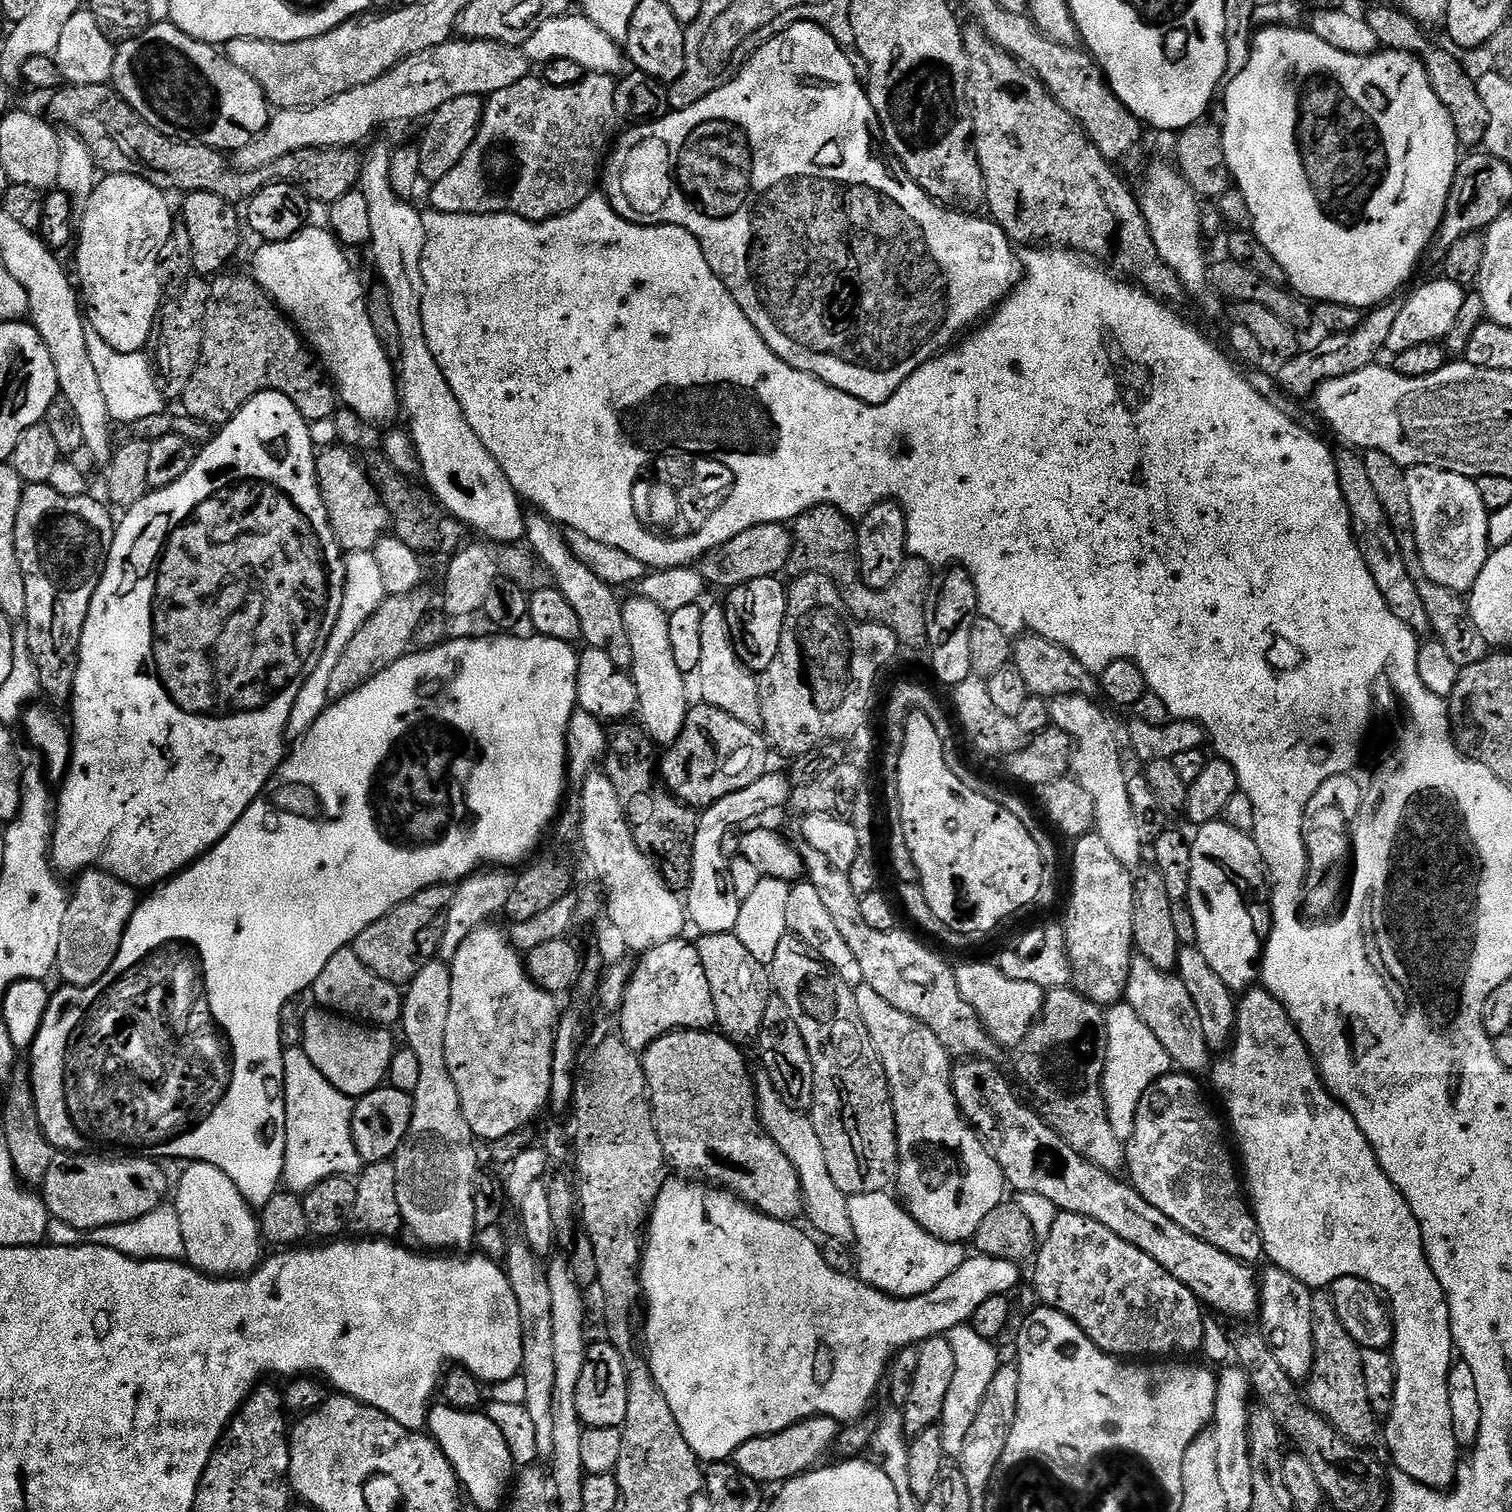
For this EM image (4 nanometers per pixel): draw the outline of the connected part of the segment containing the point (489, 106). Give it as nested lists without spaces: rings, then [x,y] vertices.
[[[530,74],[525,80],[514,82],[514,86],[506,86],[506,90],[493,92],[491,96],[487,97],[480,129],[476,132],[474,142],[470,142],[470,150],[466,150],[466,154],[462,154],[462,158],[458,161],[458,166],[454,166],[454,170],[450,170],[450,174],[446,174],[446,178],[435,181],[431,185],[431,207],[435,211],[445,212],[446,214],[474,214],[475,216],[514,214],[534,221],[549,220],[574,210],[579,204],[586,202],[588,196],[597,191],[598,181],[601,179],[606,157],[617,139],[616,124],[618,125],[618,117],[614,106],[614,90],[616,86],[617,81],[613,77],[597,76],[595,74],[585,75],[584,79],[578,81],[574,86],[550,86],[544,79],[536,77],[535,80],[535,75]]]

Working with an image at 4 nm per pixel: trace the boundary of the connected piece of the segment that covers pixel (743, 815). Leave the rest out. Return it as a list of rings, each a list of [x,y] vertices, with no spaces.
[[[769,770],[764,773],[762,778],[758,778],[758,782],[750,782],[750,786],[746,786],[742,790],[734,790],[734,794],[726,794],[726,798],[718,798],[718,802],[714,802],[709,808],[705,808],[699,813],[700,821],[698,822],[698,834],[694,834],[694,858],[692,859],[692,873],[690,874],[690,882],[688,883],[686,889],[686,916],[690,921],[691,927],[693,924],[693,926],[697,928],[697,933],[705,936],[709,936],[710,934],[726,934],[727,932],[735,933],[736,927],[738,926],[738,910],[740,909],[741,898],[734,890],[734,882],[730,878],[730,860],[724,857],[722,854],[722,837],[724,837],[726,831],[730,830],[731,828],[739,829],[741,826],[743,826],[742,824],[748,823],[748,825],[751,825],[753,822],[756,822],[751,822],[751,820],[756,820],[759,818],[759,816],[764,816],[767,814],[767,812],[774,811],[775,808],[781,807],[783,809],[788,803],[788,797],[791,796],[792,789],[793,784],[783,771],[780,773],[775,772],[775,770]]]

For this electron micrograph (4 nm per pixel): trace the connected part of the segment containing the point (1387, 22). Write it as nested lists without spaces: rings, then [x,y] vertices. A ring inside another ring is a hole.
[[[1393,5],[1378,6],[1369,13],[1366,12],[1364,17],[1370,30],[1373,30],[1374,36],[1378,38],[1381,47],[1391,51],[1409,52],[1420,58],[1424,64],[1424,69],[1427,70],[1427,77],[1430,78],[1434,92],[1438,94],[1439,100],[1444,103],[1451,115],[1455,134],[1461,147],[1466,150],[1479,147],[1484,140],[1486,126],[1489,124],[1489,115],[1486,106],[1482,103],[1481,96],[1478,94],[1476,83],[1465,72],[1461,59],[1441,45],[1432,44],[1423,33],[1425,31],[1421,25]]]

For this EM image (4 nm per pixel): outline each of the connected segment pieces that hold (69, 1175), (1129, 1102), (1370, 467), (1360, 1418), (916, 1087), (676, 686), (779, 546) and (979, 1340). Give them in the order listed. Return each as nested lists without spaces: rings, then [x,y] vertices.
[[[60,1150],[55,1153],[50,1170],[42,1185],[44,1205],[48,1207],[51,1219],[61,1220],[74,1226],[79,1232],[85,1234],[93,1228],[109,1228],[126,1222],[141,1220],[148,1216],[150,1210],[160,1208],[165,1203],[164,1195],[169,1195],[170,1180],[164,1177],[155,1159],[144,1154],[120,1154],[124,1156],[91,1156],[88,1152],[72,1152],[73,1150]]]
[[[1121,1002],[1111,1005],[1105,1011],[1106,1034],[1108,1035],[1108,1053],[1104,1067],[1104,1101],[1110,1118],[1110,1127],[1120,1140],[1127,1141],[1134,1132],[1134,1118],[1138,1114],[1138,1102],[1142,1102],[1142,1094],[1155,1080],[1160,1080],[1173,1071],[1174,1065],[1170,1054],[1154,1038],[1154,1030],[1134,1014],[1134,1010]]]
[[[1365,451],[1363,458],[1366,474],[1370,477],[1370,482],[1374,485],[1374,491],[1378,494],[1379,500],[1382,501],[1382,510],[1386,510],[1386,518],[1393,530],[1396,531],[1396,537],[1402,550],[1402,558],[1409,564],[1408,569],[1414,578],[1414,586],[1418,586],[1418,594],[1422,594],[1422,603],[1426,606],[1426,614],[1430,614],[1435,639],[1440,640],[1442,646],[1446,646],[1450,658],[1454,658],[1454,662],[1461,669],[1484,659],[1489,655],[1490,646],[1486,642],[1486,638],[1482,638],[1478,626],[1474,626],[1474,618],[1470,618],[1465,597],[1452,592],[1446,586],[1434,583],[1417,562],[1416,536],[1412,532],[1414,530],[1414,514],[1410,510],[1410,490],[1406,490],[1407,471],[1401,468],[1398,462],[1394,462],[1394,458],[1381,452]]]
[[[1313,1291],[1312,1317],[1314,1318],[1316,1357],[1312,1375],[1306,1381],[1308,1407],[1335,1426],[1336,1431],[1348,1443],[1368,1446],[1368,1443],[1378,1436],[1378,1428],[1376,1432],[1378,1414],[1370,1406],[1370,1398],[1366,1394],[1366,1378],[1360,1357],[1362,1349],[1354,1342],[1354,1338],[1350,1338],[1350,1334],[1346,1334],[1332,1305],[1332,1297],[1327,1291]]]
[[[857,984],[855,990],[858,1014],[862,1014],[866,1030],[870,1030],[870,1038],[882,1058],[892,1091],[900,1155],[894,1181],[895,1191],[900,1191],[898,1200],[934,1238],[963,1245],[966,1240],[971,1241],[975,1237],[978,1226],[982,1226],[982,1218],[986,1218],[986,1214],[990,1214],[994,1206],[1005,1203],[1004,1172],[998,1166],[989,1145],[980,1139],[980,1133],[960,1113],[952,1089],[954,1064],[942,1042],[938,1042],[936,1035],[925,1024],[910,1018],[910,1014],[902,1014],[902,1010],[894,1010],[894,1006],[886,1002],[886,998],[878,998],[878,994],[869,984]]]
[[[639,594],[625,599],[623,606],[632,651],[630,675],[638,690],[638,720],[657,745],[667,746],[682,734],[690,707],[688,684],[684,681],[686,673],[678,670],[678,662],[674,662],[669,613],[664,612],[658,602],[650,602],[650,598]]]
[[[784,522],[759,524],[750,530],[742,530],[738,538],[730,538],[730,542],[706,553],[699,561],[698,571],[702,574],[705,585],[717,584],[723,590],[737,588],[754,578],[776,576],[783,568],[789,567],[793,537],[793,529]]]
[[[971,1323],[960,1324],[946,1335],[950,1347],[954,1350],[955,1370],[954,1381],[950,1384],[940,1415],[939,1427],[942,1430],[945,1457],[958,1458],[962,1452],[963,1443],[966,1442],[966,1435],[969,1434],[974,1419],[978,1418],[978,1406],[982,1406],[982,1398],[990,1387],[990,1381],[1000,1369],[1002,1357],[996,1353],[997,1345],[993,1341],[982,1338],[982,1334],[978,1334],[978,1330],[974,1330]]]

